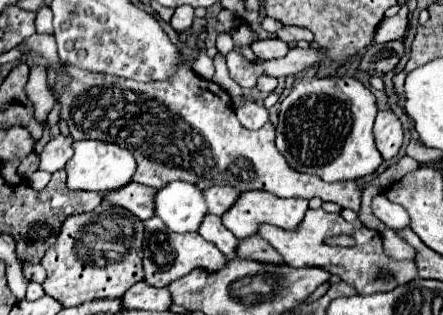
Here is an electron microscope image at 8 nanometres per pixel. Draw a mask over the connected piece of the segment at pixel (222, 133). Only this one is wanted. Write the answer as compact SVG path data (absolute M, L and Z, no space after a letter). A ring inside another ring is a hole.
M64 63L64 75L70 77L70 83L58 95L58 101L62 105L60 119L66 121L72 139L74 141L100 139L132 151L138 163L138 171L134 175L136 183L154 189L162 189L172 181L188 181L200 189L208 189L212 185L230 185L236 187L238 191L268 191L276 197L302 197L302 199L320 197L322 201L338 203L340 207L348 207L356 213L360 211L362 189L358 187L356 181L326 183L314 175L298 173L292 167L288 167L286 159L274 145L276 137L274 125L266 123L258 131L242 127L242 123L234 113L230 95L220 85L198 77L192 69L182 67L166 81L150 81L150 83L138 83L130 79L118 79L114 75L92 73L78 69L70 63Z

